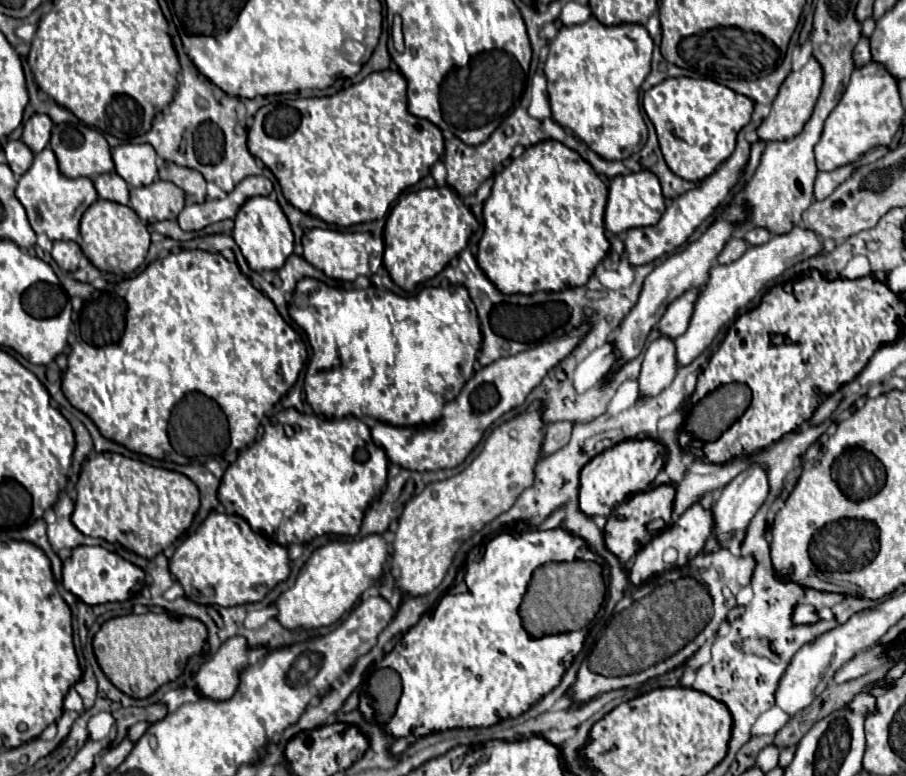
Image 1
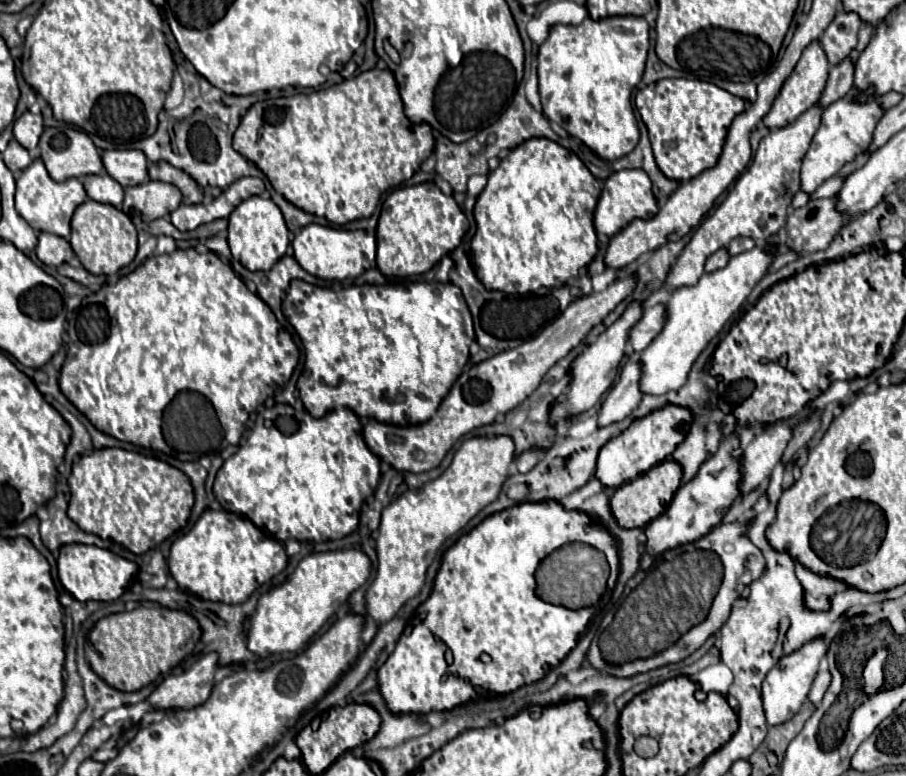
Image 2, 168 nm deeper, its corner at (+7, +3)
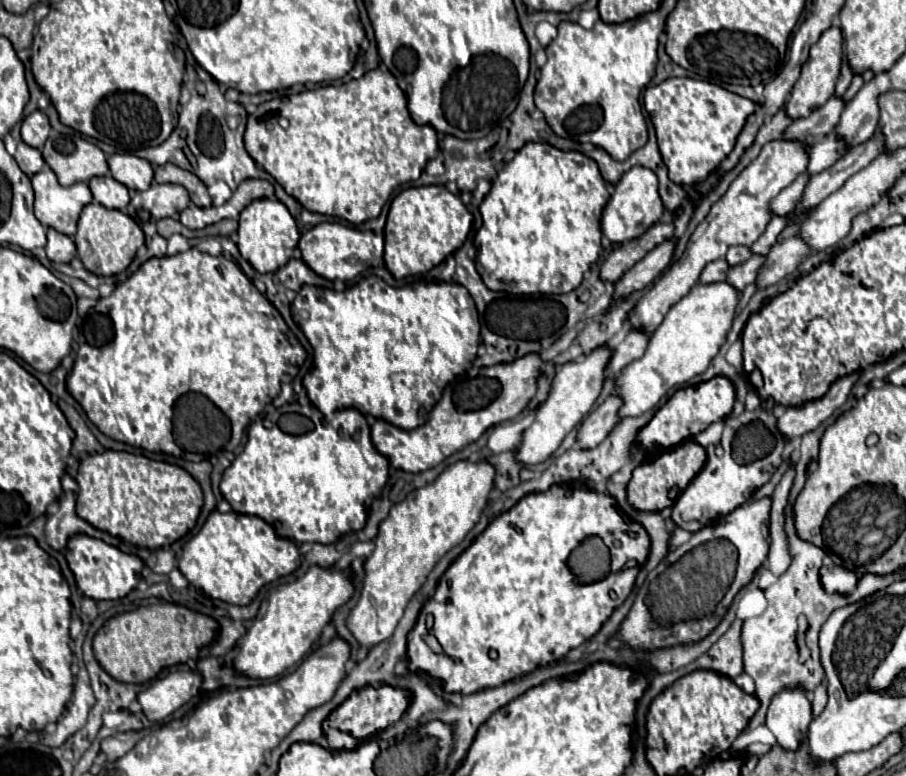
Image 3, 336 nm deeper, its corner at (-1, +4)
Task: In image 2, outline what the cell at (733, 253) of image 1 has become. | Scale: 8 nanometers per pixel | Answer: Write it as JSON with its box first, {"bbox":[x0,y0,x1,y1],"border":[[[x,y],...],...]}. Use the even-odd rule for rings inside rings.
{"bbox":[704,249,730,273],"border":[[[718,249],[714,255],[710,255],[710,257],[708,257],[704,271],[708,271],[708,273],[710,273],[710,271],[716,271],[716,269],[722,269],[722,267],[726,267],[728,259],[730,259],[730,255],[726,253],[726,249]]]}

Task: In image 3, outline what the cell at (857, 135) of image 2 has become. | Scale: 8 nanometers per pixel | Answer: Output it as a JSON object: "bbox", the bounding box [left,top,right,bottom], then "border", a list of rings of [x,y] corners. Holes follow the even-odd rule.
{"bbox":[772,172,810,214],"border":[[[802,172],[802,176],[798,176],[790,188],[782,190],[772,202],[772,214],[786,214],[790,212],[790,208],[794,208],[794,204],[798,204],[798,200],[802,200],[802,188],[806,188],[806,180],[810,180],[810,176],[806,176],[806,172]]]}

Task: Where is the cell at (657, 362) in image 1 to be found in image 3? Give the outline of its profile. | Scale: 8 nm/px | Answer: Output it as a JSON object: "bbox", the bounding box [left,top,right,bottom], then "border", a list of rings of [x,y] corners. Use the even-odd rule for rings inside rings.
{"bbox":[578,396,618,448],"border":[[[618,396],[606,398],[592,414],[588,414],[578,430],[578,444],[580,448],[594,448],[598,446],[616,426],[618,426]]]}

